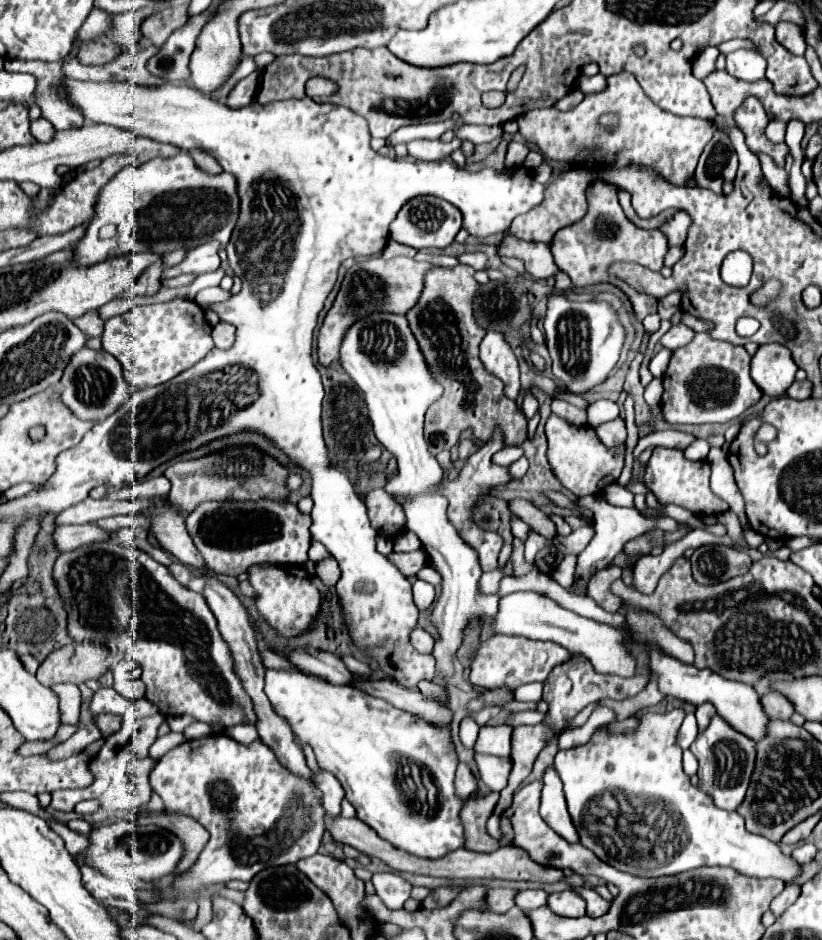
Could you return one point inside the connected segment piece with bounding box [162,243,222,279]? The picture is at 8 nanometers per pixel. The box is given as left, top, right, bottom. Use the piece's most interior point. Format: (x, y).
(205, 258)

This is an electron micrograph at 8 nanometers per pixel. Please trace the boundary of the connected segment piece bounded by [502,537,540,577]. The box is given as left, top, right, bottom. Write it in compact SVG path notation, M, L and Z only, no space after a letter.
M514 537L514 543L512 543L512 545L514 545L512 555L510 555L508 563L502 567L502 573L504 573L504 575L522 577L522 575L526 575L526 573L530 573L530 571L534 571L534 569L540 571L540 567L538 567L536 563L528 563L528 561L524 559L524 543L522 543L518 537Z

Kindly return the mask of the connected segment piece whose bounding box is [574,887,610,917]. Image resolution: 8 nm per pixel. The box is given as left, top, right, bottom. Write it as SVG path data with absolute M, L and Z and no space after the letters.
M574 887L574 889L580 893L580 897L584 897L588 917L600 917L610 909L610 903L604 901L594 889L588 889L588 887Z

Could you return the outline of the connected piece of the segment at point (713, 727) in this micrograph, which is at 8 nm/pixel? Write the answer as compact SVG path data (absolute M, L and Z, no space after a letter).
M714 715L710 725L704 731L700 731L696 741L690 745L690 751L700 763L698 787L714 799L716 807L726 811L738 809L740 803L744 801L748 783L752 779L752 771L756 765L756 743L746 735L742 735L740 731L736 731L724 719L720 719L720 715Z

